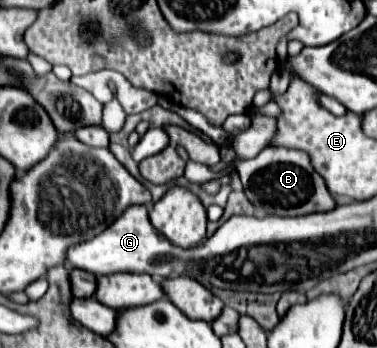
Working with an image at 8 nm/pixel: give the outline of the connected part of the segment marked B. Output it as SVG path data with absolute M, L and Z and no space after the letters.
M264 148L256 158L238 162L238 176L242 180L248 200L254 204L256 216L304 216L312 212L328 212L336 206L322 176L310 166L310 158L292 148Z

